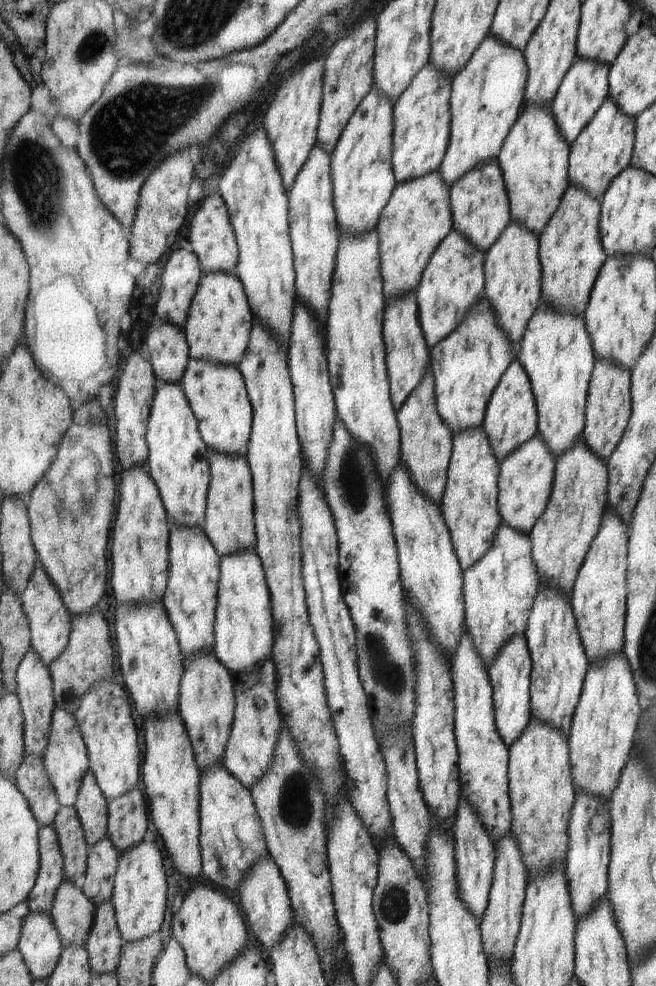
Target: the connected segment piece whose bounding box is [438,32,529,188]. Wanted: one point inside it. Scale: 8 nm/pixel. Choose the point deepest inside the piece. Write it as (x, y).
(487, 100)

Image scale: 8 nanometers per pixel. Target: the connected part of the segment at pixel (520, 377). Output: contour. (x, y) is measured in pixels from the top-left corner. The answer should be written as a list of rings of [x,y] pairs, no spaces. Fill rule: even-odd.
[[[519,360],[511,363],[498,388],[495,389],[482,427],[489,437],[492,453],[501,464],[538,434],[538,402],[530,375],[527,374]]]

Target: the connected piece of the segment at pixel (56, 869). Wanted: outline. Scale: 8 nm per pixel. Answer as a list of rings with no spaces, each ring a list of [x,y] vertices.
[[[52,825],[40,830],[40,871],[27,902],[33,912],[51,914],[58,888],[65,881],[64,856]]]

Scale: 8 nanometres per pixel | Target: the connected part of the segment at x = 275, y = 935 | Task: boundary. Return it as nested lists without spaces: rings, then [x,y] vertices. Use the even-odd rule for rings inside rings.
[[[268,856],[252,867],[252,872],[246,877],[239,890],[238,898],[247,917],[247,922],[259,940],[270,952],[288,936],[288,931],[294,924],[294,910],[286,879],[283,878],[279,866]]]

